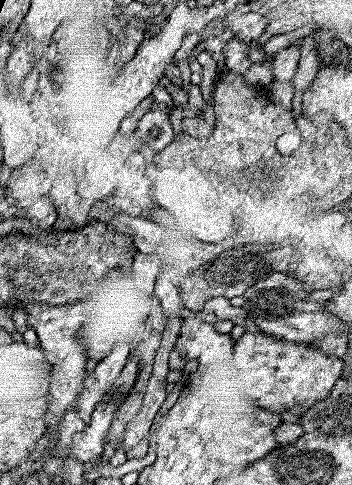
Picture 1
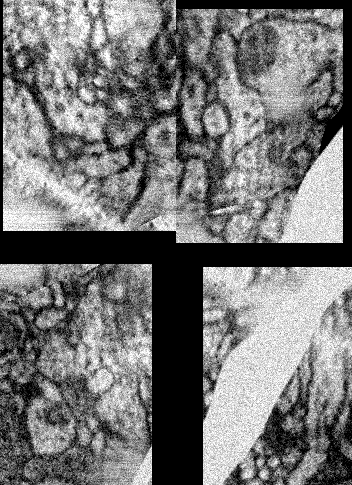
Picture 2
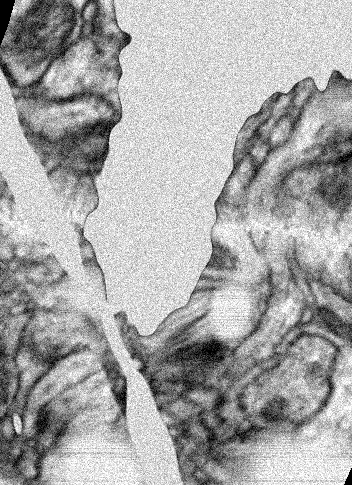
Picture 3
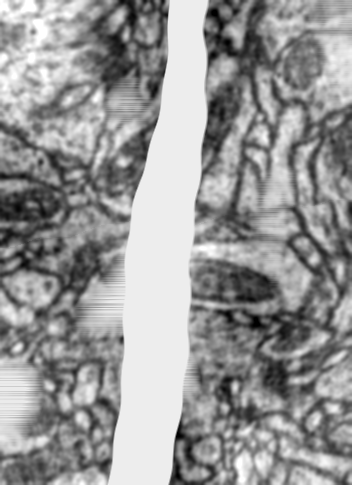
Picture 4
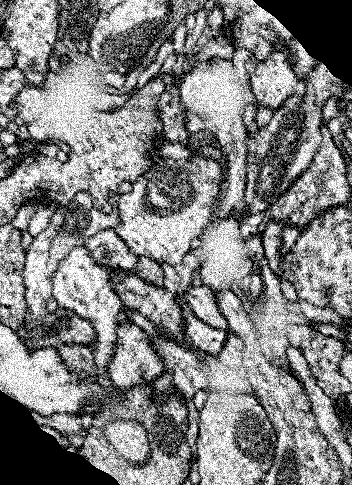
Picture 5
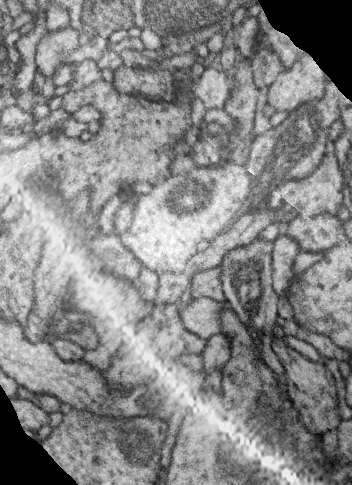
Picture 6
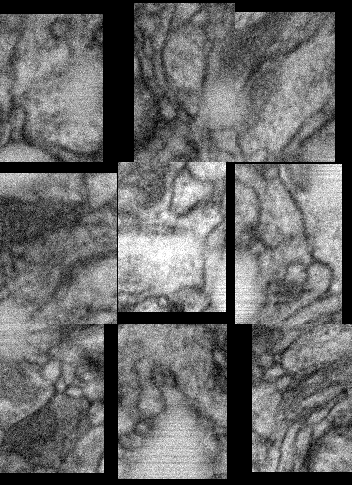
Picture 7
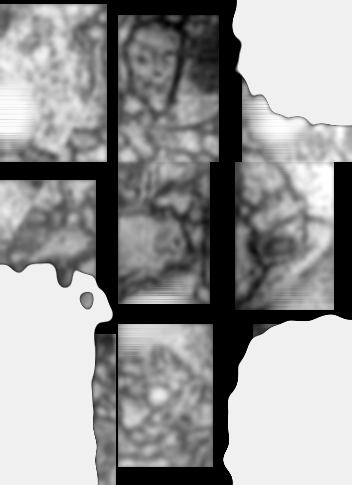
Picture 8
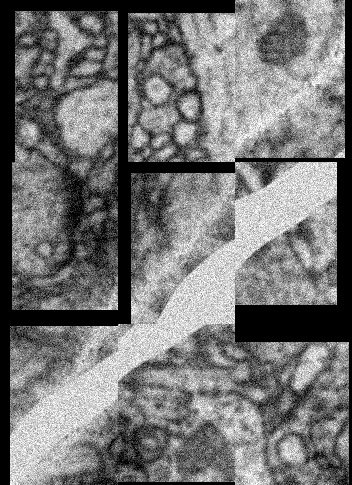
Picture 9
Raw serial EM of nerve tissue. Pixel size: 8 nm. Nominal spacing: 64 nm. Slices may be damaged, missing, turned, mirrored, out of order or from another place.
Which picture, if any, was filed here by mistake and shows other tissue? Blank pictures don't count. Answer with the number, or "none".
9

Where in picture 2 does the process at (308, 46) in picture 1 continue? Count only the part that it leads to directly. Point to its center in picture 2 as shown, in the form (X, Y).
(84, 434)

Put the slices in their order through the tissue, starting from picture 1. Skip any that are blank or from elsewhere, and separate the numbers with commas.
1, 2, 3, 4, 5, 6, 7, 8

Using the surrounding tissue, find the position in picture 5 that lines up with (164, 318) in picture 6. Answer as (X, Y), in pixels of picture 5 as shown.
(177, 303)

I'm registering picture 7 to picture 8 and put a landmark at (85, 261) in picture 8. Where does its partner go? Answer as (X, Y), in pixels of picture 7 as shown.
(101, 260)

